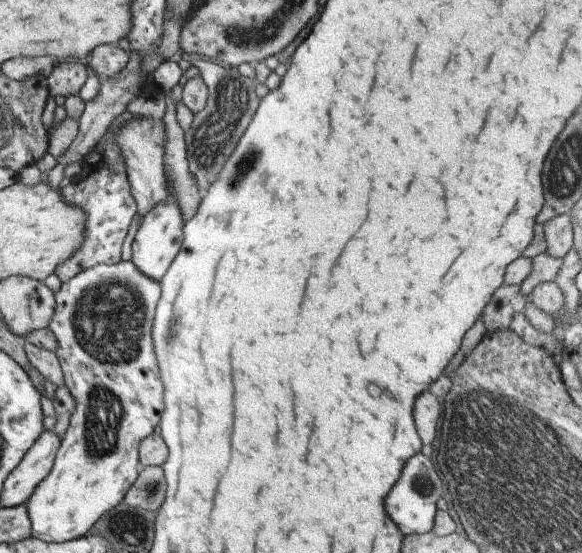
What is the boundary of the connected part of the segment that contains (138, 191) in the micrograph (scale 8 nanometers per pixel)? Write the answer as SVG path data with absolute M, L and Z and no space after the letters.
M132 116L129 123L125 123L117 133L115 141L121 149L125 169L127 169L127 179L131 195L137 202L139 221L157 205L163 203L165 197L169 195L167 181L165 181L163 158L165 155L165 145L167 145L167 129L163 119L151 116Z

